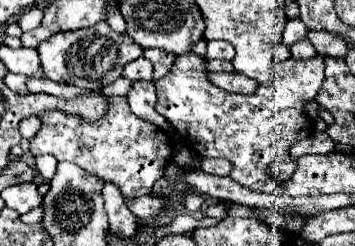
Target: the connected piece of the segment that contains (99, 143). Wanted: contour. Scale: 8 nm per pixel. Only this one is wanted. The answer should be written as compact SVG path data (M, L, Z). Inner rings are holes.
M124 96L110 98L110 110L106 118L94 124L54 110L40 114L40 122L42 126L38 134L30 140L30 152L34 156L52 154L56 160L74 162L82 170L118 184L122 196L126 198L148 194L154 182L162 178L164 168L172 162L172 146L164 130L134 116Z

